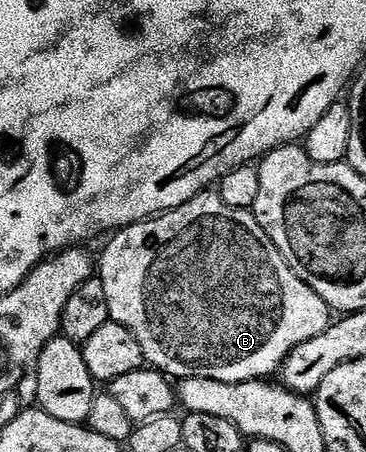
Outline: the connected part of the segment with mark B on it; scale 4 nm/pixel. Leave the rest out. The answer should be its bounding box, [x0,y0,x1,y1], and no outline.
[98,192,330,383]

